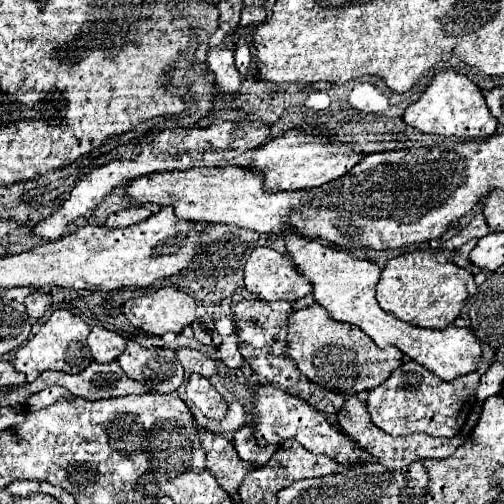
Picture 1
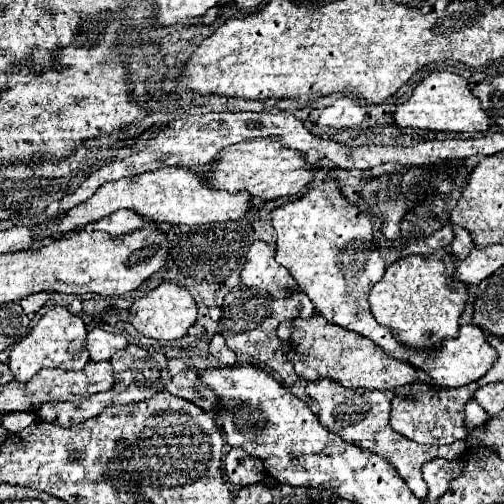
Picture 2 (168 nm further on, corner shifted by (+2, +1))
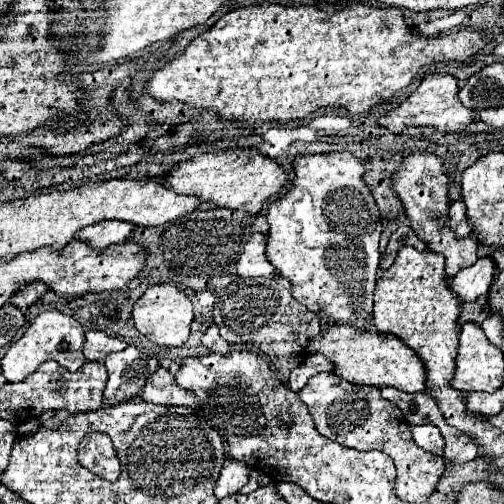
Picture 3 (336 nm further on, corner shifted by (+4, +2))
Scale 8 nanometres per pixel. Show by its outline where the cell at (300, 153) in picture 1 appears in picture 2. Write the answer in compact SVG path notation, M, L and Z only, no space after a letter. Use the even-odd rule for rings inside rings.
M253 139L225 147L217 157L217 169L207 173L207 185L237 193L247 189L257 199L277 199L299 193L315 177L315 169L301 151L287 149L279 139Z

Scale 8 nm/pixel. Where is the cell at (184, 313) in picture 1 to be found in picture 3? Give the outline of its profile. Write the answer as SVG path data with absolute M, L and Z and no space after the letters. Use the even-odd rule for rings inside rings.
M157 284L145 290L145 294L133 306L133 320L137 330L159 346L183 346L189 338L189 328L193 322L191 300L173 284Z

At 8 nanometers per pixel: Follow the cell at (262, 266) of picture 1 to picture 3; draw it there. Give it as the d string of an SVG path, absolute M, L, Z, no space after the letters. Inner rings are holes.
M253 234L247 244L243 254L239 256L237 262L237 274L241 278L249 276L275 276L277 270L271 266L271 262L265 258L265 236L263 234Z

